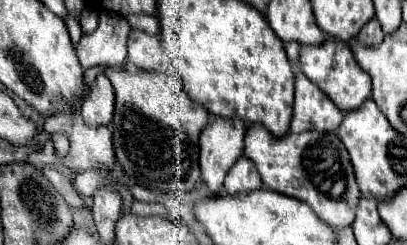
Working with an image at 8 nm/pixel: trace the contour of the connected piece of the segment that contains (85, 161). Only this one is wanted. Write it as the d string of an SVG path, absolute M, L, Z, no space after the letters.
M54 114L44 122L48 134L64 134L70 140L70 152L62 164L74 172L84 172L94 166L112 168L116 158L112 150L112 134L106 126L90 128L80 114Z

